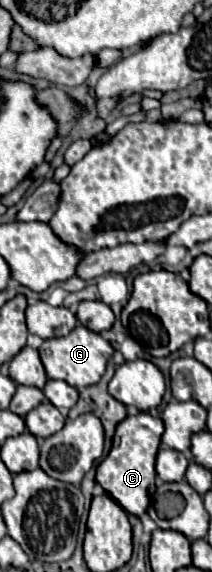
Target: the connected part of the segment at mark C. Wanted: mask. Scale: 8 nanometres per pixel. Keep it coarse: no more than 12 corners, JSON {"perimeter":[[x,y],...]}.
{"perimeter":[[126,416],[96,482],[128,514],[154,494],[164,424]]}

